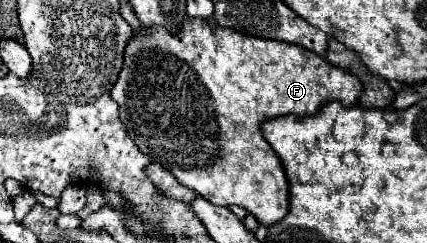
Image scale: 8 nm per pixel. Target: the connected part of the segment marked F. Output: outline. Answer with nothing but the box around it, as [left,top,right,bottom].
[111,19,363,225]

